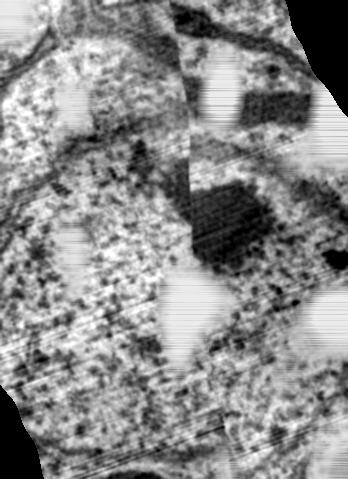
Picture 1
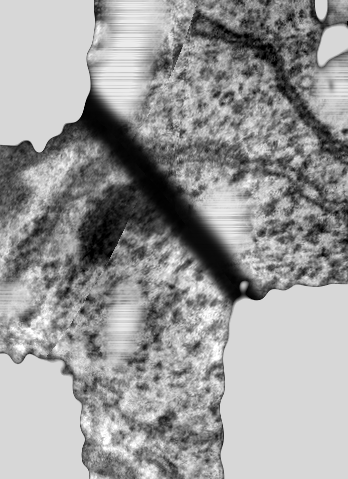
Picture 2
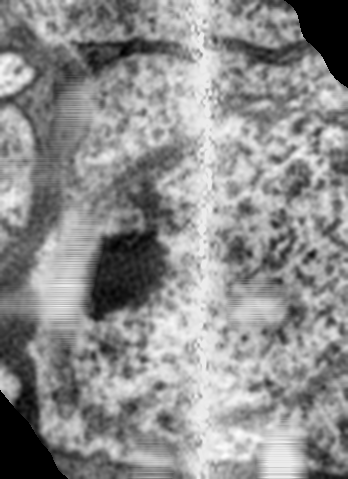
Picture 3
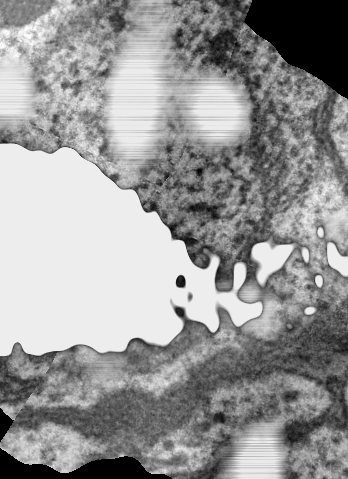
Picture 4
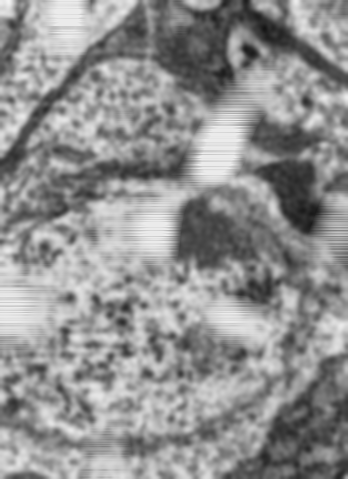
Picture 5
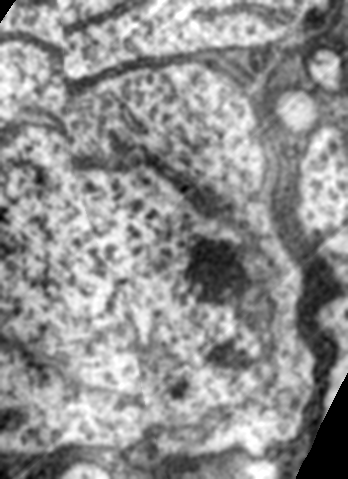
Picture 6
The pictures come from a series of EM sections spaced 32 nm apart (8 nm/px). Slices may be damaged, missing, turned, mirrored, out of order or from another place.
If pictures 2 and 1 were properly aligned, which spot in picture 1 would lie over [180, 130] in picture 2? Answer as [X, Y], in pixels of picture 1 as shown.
[98, 125]

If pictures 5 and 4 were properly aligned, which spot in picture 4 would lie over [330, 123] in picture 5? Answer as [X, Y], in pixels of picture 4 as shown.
[189, 427]

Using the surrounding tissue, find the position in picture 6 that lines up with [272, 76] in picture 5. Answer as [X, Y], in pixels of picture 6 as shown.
[335, 182]

